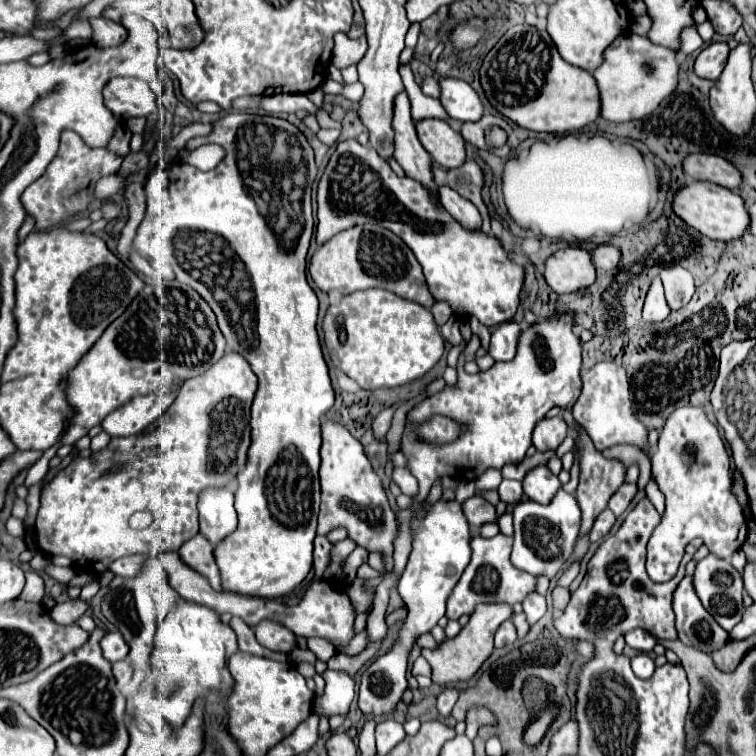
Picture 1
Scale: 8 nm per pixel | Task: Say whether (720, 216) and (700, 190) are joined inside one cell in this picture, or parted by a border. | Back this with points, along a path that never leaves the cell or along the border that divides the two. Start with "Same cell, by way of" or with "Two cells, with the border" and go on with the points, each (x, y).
Same cell, by way of (705, 207)

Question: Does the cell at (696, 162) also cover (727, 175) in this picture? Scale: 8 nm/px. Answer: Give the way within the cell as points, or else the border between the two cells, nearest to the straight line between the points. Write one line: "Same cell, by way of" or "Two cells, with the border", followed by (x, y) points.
Same cell, by way of (710, 167)

